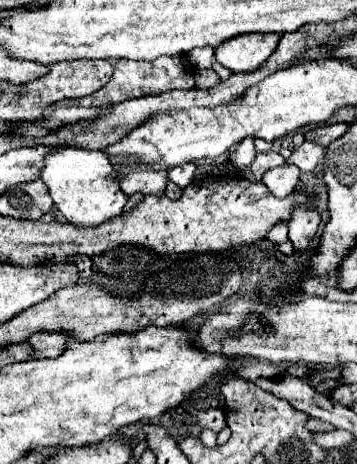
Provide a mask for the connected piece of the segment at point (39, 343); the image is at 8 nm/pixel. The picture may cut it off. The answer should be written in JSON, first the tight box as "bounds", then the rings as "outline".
{"bounds":[30,332,70,358],"outline":[[[38,332],[34,336],[30,336],[30,346],[32,346],[32,358],[54,358],[60,356],[64,352],[66,340],[70,336],[66,336],[64,332]]]}

